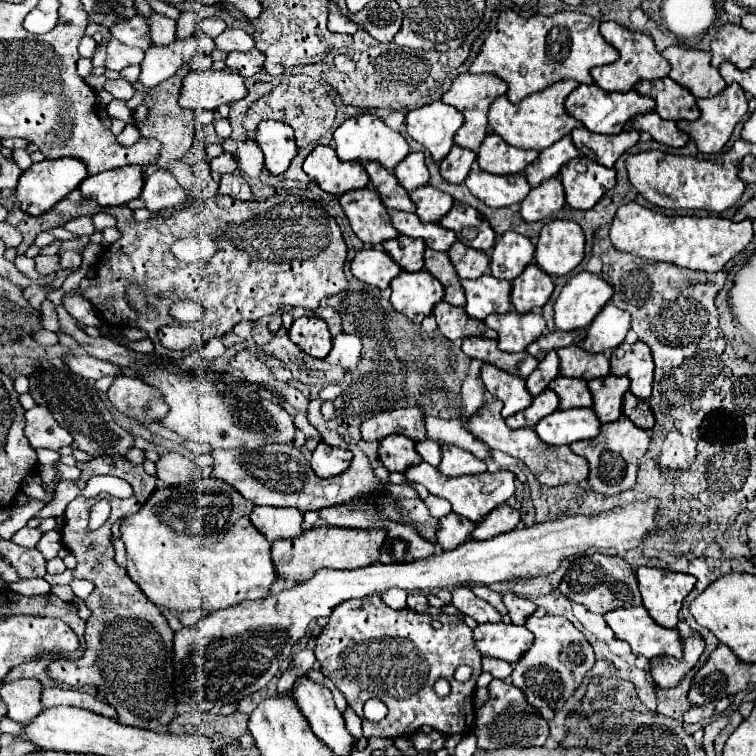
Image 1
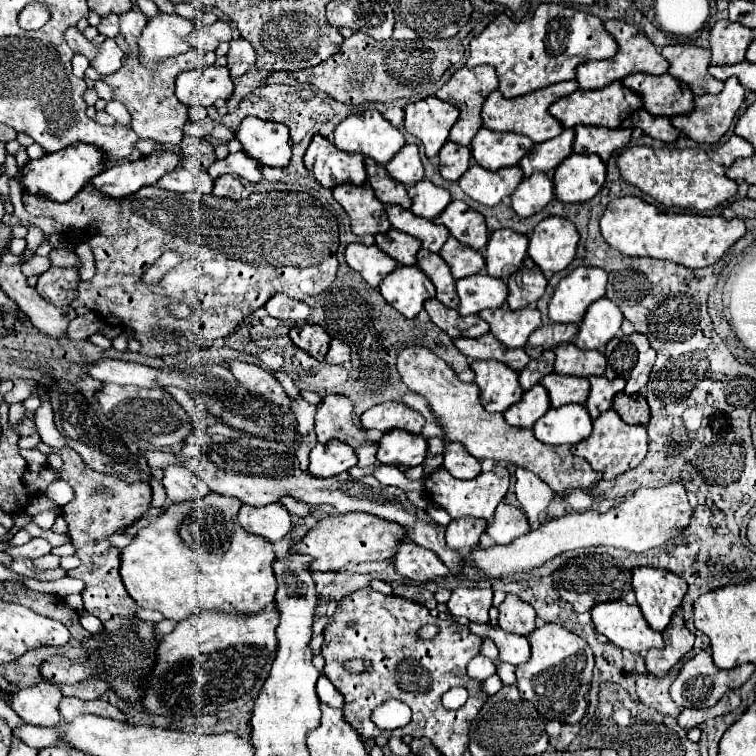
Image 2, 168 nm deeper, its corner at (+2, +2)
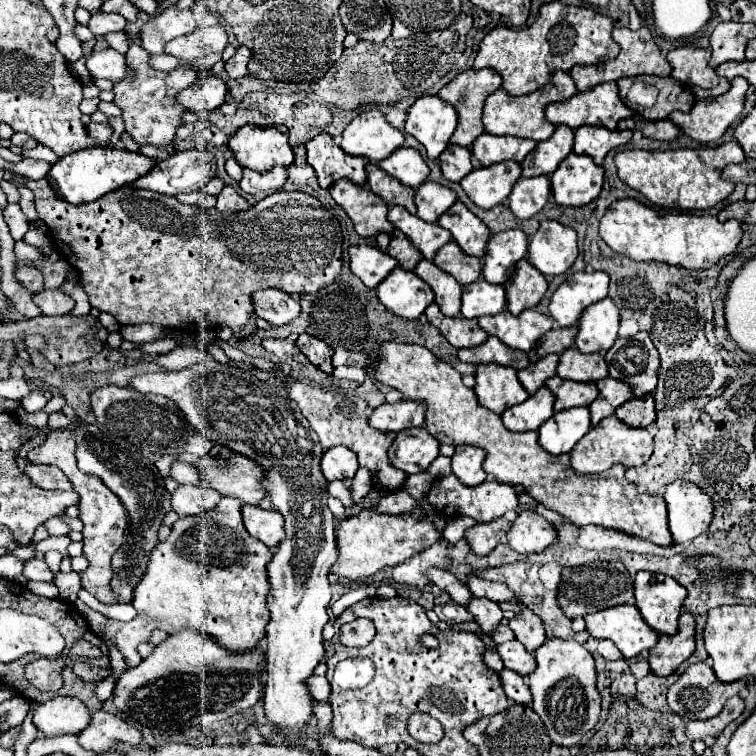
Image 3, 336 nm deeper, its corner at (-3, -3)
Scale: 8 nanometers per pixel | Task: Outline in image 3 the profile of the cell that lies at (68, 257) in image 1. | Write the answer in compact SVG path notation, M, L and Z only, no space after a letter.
M44 288L42 292L34 294L34 304L46 316L60 316L68 314L76 302L62 288Z

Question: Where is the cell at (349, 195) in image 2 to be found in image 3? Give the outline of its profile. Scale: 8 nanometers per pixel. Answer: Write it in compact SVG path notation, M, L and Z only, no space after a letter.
M338 180L330 188L330 194L336 200L336 204L340 204L344 212L350 216L350 220L354 222L354 230L360 236L368 238L380 232L394 230L386 218L388 206L384 204L384 200L372 194L372 190L364 186L356 186L350 180Z

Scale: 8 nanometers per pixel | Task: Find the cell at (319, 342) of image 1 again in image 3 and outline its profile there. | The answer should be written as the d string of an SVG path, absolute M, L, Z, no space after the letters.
M300 334L298 340L296 340L296 344L298 344L298 348L306 354L306 358L308 358L314 366L318 366L318 368L320 368L322 372L326 372L326 374L332 374L332 362L330 362L330 358L332 358L332 348L330 348L326 342L318 340L316 336Z

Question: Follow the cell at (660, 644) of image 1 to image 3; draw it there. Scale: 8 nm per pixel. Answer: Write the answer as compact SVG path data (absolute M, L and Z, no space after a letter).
M620 604L618 608L606 608L606 610L600 610L594 614L586 614L584 620L586 620L586 630L590 632L590 636L612 640L620 648L620 652L624 654L626 660L636 658L640 652L650 650L658 644L658 632L652 630L644 622L642 614L638 612L638 608L634 604Z

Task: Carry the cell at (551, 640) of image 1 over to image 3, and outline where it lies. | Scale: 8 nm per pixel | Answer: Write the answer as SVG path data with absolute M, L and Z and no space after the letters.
M548 638L536 650L538 666L526 676L532 692L532 710L542 718L552 744L574 746L598 724L600 694L596 690L596 668L592 654L576 640Z

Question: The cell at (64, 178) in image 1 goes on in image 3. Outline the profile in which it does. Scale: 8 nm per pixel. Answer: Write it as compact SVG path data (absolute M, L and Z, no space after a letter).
M92 146L84 148L80 152L72 152L62 156L56 164L48 170L48 180L56 188L56 192L70 204L86 204L92 200L98 200L100 196L118 190L124 184L130 184L132 180L140 178L154 166L154 160L134 154L128 150L118 150L110 146Z

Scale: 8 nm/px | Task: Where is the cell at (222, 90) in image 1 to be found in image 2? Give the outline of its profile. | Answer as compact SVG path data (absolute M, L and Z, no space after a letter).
M203 67L195 71L185 71L177 77L177 99L191 107L209 107L217 101L229 99L233 93L233 81L227 67Z

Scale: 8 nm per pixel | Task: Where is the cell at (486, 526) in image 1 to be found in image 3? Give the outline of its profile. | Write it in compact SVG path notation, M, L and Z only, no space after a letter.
M534 510L520 512L506 534L508 546L520 554L542 552L556 540L554 526Z

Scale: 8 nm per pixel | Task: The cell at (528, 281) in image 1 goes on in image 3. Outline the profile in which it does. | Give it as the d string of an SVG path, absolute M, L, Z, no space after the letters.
M526 258L516 264L516 276L506 284L506 300L510 314L518 316L520 312L534 308L548 290L548 280L540 274Z

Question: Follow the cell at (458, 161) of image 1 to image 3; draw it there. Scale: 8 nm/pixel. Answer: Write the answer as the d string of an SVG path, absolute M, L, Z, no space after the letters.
M448 144L448 148L438 158L442 174L450 182L460 182L468 172L472 172L470 160L472 160L470 150L454 146L454 144Z

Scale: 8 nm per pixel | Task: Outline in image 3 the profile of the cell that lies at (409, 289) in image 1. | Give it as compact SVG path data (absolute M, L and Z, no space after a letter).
M396 266L386 280L376 286L378 300L394 314L406 320L416 320L426 306L434 302L432 288L414 272Z

